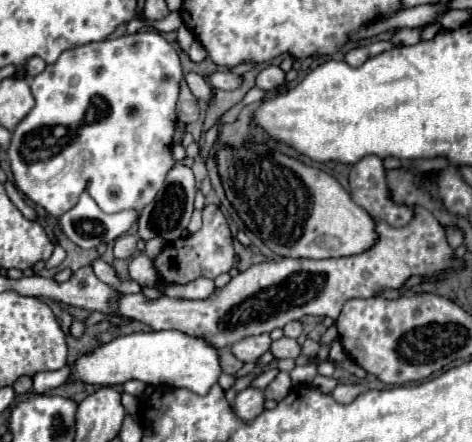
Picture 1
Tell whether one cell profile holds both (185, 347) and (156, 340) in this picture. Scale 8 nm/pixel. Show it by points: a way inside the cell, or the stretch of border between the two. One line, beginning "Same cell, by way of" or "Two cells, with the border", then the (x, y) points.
Same cell, by way of (170, 343)

